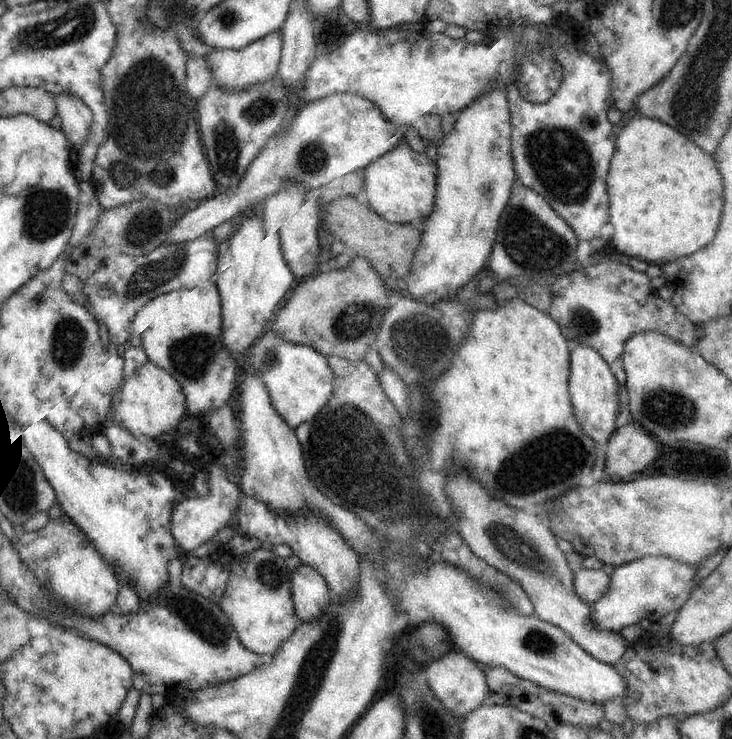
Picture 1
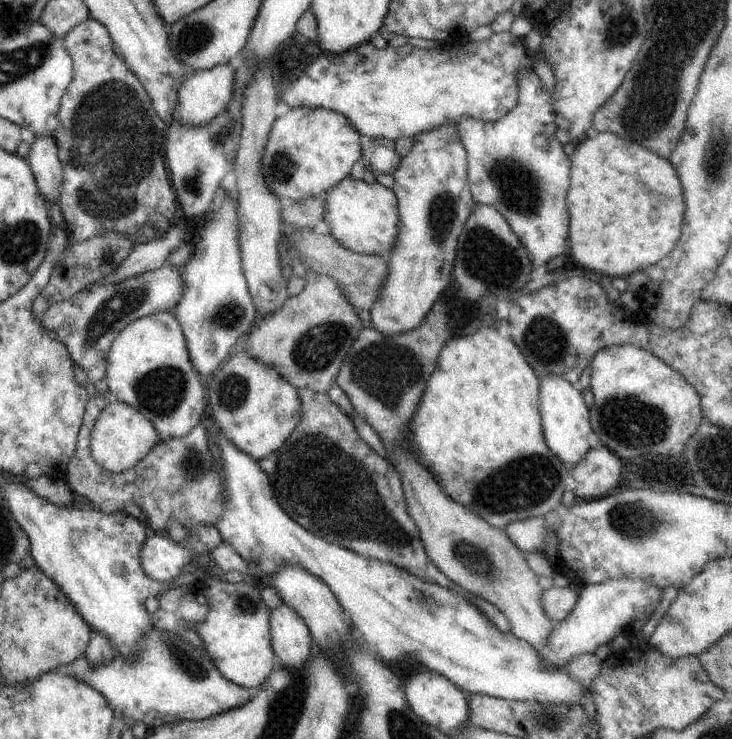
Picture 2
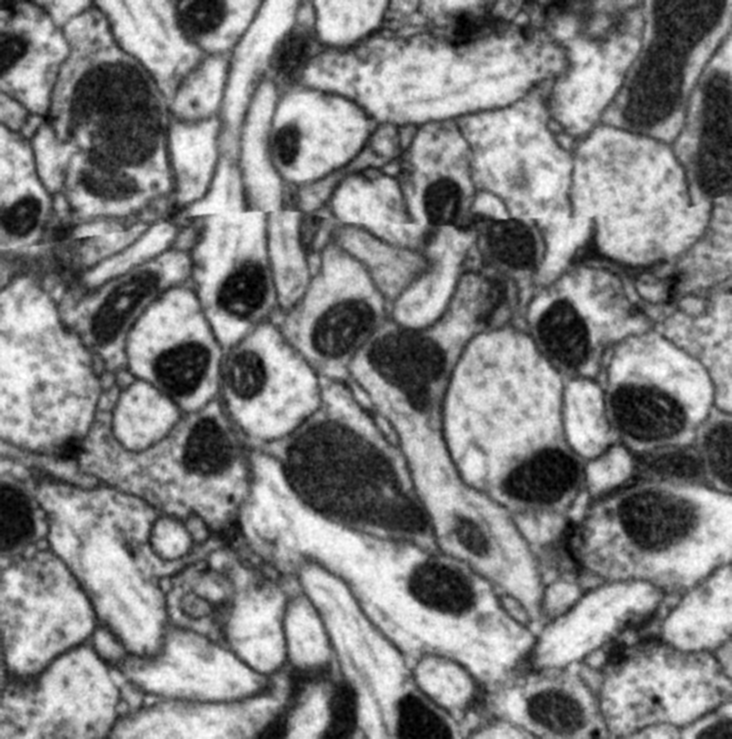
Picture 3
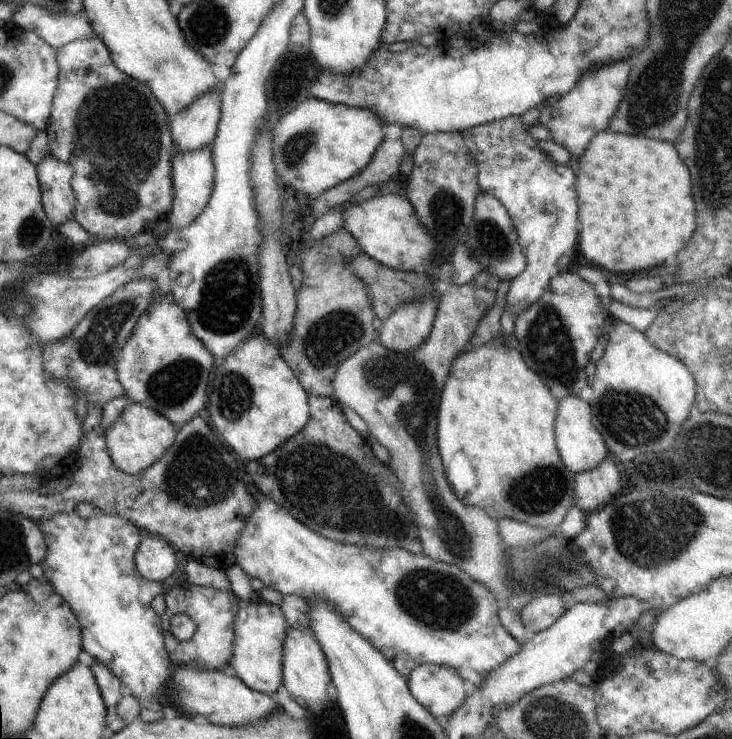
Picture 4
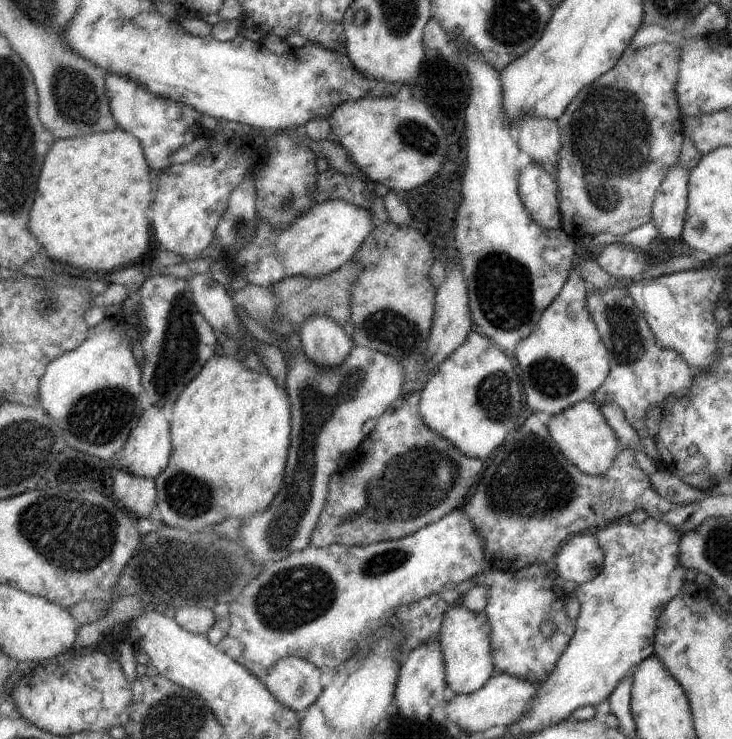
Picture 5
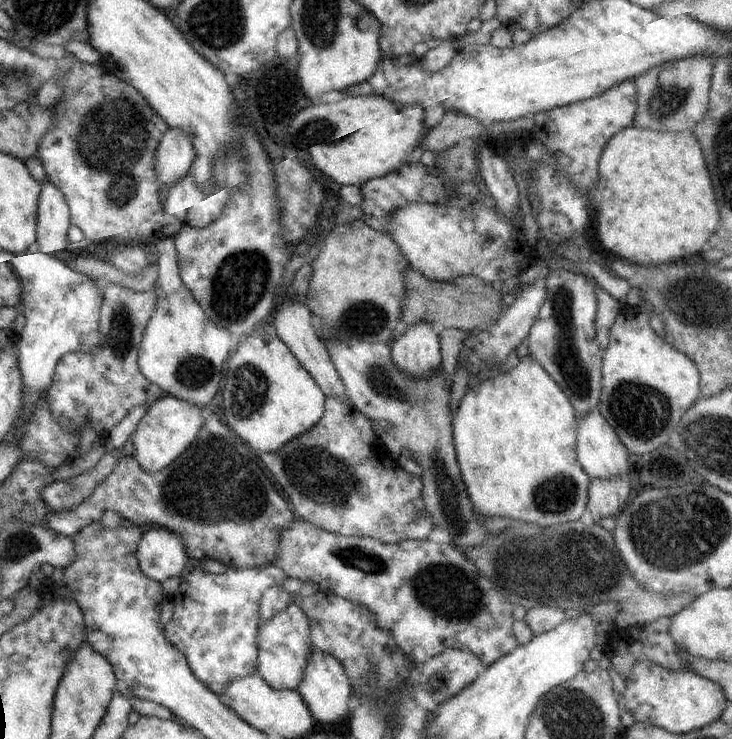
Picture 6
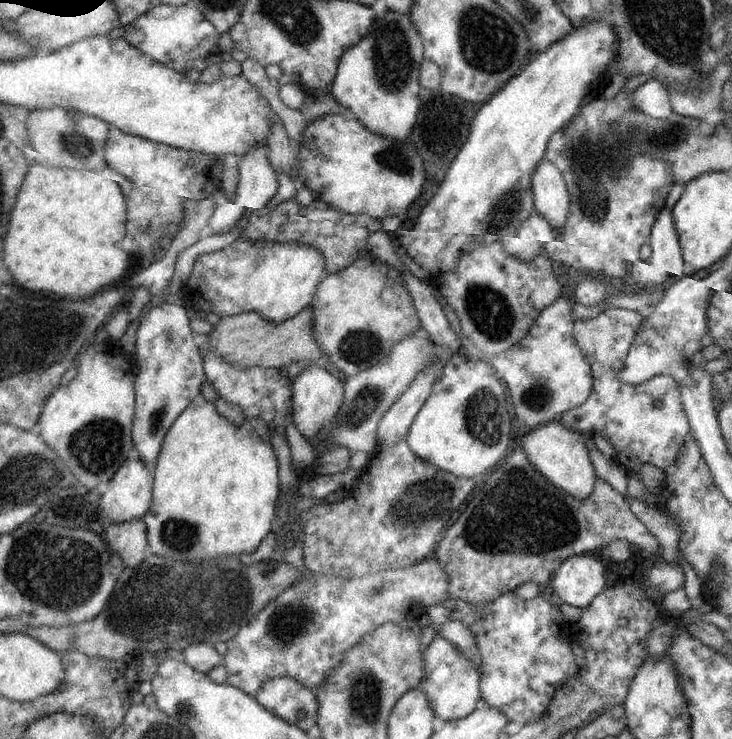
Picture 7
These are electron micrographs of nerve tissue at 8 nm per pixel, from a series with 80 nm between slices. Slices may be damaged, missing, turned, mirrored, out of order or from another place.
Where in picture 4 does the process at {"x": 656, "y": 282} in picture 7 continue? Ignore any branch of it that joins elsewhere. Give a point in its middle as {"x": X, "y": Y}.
{"x": 54, "y": 176}

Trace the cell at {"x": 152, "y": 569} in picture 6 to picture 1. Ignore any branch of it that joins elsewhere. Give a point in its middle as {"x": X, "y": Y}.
{"x": 194, "y": 520}

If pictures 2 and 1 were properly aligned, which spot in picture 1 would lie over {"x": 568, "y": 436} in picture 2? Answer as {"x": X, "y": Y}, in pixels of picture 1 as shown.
{"x": 603, "y": 419}

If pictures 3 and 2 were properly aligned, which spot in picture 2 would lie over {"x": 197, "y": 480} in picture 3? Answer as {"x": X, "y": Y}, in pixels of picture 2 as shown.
{"x": 185, "y": 499}

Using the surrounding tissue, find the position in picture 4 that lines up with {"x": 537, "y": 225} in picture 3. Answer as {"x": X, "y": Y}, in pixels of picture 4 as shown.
{"x": 518, "y": 235}

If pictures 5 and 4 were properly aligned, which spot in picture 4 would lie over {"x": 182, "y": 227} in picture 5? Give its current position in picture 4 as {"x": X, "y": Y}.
{"x": 549, "y": 227}

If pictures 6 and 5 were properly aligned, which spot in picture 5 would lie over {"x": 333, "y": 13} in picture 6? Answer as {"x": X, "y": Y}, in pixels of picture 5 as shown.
{"x": 386, "y": 9}

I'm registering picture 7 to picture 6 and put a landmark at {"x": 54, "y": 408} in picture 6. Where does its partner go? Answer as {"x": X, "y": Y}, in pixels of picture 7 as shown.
{"x": 678, "y": 432}

